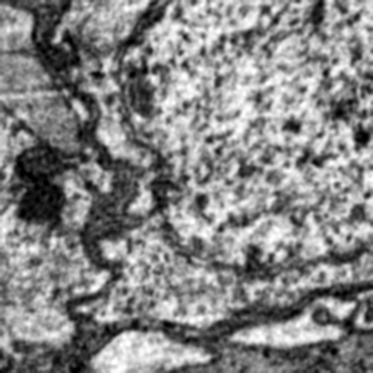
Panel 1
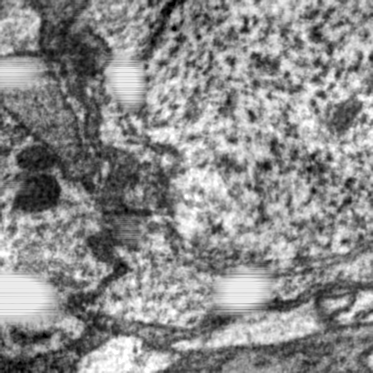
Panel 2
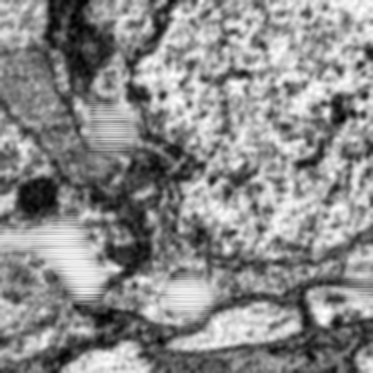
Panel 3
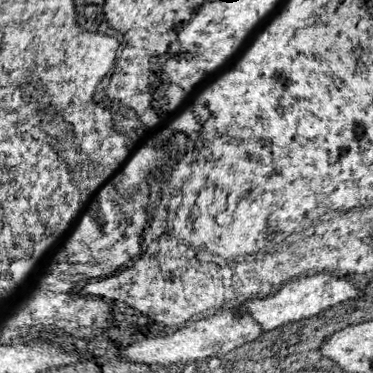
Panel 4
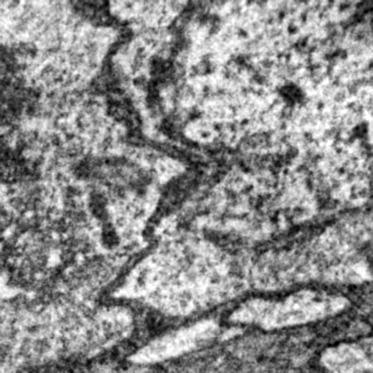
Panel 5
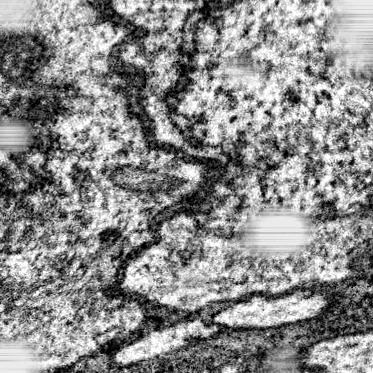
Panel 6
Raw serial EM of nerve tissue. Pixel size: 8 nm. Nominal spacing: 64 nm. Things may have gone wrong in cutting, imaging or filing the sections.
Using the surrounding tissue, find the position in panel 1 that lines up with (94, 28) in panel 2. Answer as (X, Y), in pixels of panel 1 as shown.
(87, 18)

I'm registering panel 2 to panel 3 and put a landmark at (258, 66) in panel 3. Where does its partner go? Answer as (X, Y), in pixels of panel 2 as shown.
(254, 58)

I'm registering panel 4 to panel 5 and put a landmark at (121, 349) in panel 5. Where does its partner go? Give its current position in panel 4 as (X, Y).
(100, 340)

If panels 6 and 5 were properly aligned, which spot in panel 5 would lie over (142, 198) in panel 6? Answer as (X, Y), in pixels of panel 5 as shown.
(136, 198)

